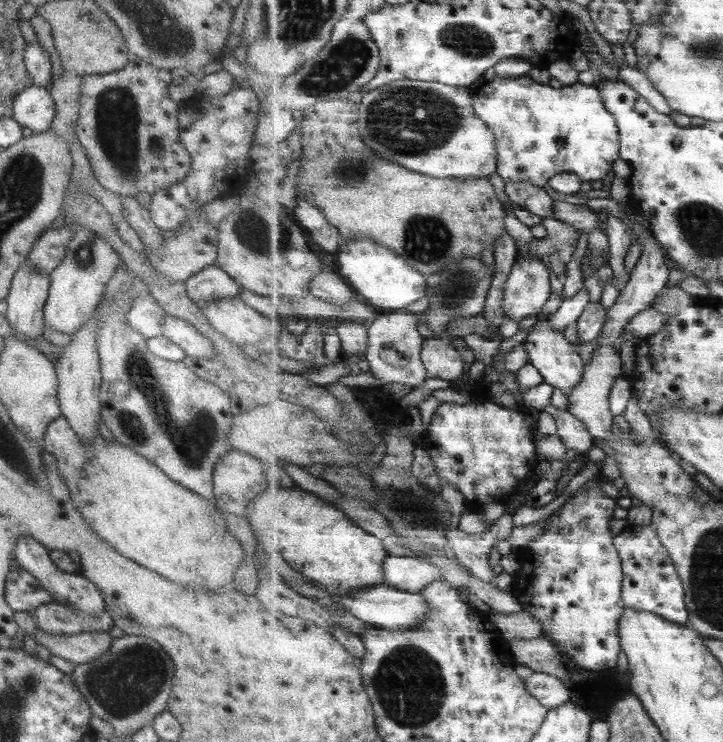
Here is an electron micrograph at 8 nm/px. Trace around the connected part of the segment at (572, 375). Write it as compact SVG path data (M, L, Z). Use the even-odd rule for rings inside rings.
M547 320L537 322L529 329L530 335L525 340L525 348L529 356L529 363L543 375L545 383L569 396L581 383L585 375L586 363L581 359L581 354L576 345L569 342L562 332L557 332Z

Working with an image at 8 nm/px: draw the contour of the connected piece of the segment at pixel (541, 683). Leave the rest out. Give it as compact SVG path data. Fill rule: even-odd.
M533 673L526 680L528 689L549 710L571 701L571 686L559 677L547 673Z

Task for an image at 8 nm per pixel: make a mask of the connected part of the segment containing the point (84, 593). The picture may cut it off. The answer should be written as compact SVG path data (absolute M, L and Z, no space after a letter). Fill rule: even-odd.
M30 536L17 538L13 557L19 567L36 578L42 589L54 598L54 602L40 604L33 609L34 621L39 630L57 636L57 634L79 634L79 632L109 633L113 628L112 618L104 611L101 591L82 574L67 572L56 567L48 557L48 548L41 543Z

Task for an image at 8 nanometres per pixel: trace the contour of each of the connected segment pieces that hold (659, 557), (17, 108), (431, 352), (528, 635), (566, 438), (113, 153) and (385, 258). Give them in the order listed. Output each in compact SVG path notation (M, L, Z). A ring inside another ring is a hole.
M642 526L636 534L622 531L614 537L614 545L619 551L624 567L622 600L626 608L654 612L669 622L685 625L689 620L690 610L686 605L684 581L677 572L676 563L669 551L661 544L654 527Z
M31 84L12 98L11 110L11 118L23 128L40 133L49 128L54 115L54 104L45 87Z
M427 337L423 343L422 360L428 378L454 382L463 374L465 362L459 351L446 339Z
M522 609L513 614L490 615L492 623L498 628L497 632L509 644L511 640L529 642L542 636L542 622L529 611Z
M552 405L543 408L543 412L547 412L549 416L555 418L558 434L567 448L572 448L580 452L582 456L586 456L587 452L595 446L595 438L589 434L587 426L577 416L573 416L571 412L559 410Z
M132 55L127 64L115 72L82 75L75 132L95 180L104 189L119 196L136 197L142 192L151 195L185 178L191 160L178 135L179 105L169 98L168 86L171 79L169 70L155 68Z
M370 238L343 243L337 256L339 274L349 282L362 300L375 306L377 312L402 311L409 304L428 296L427 275L421 274L420 270L411 266L394 250L381 246Z

